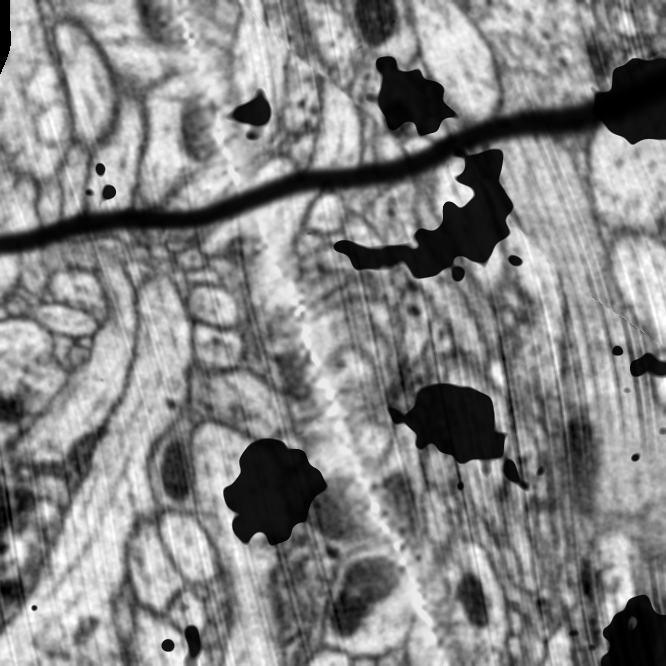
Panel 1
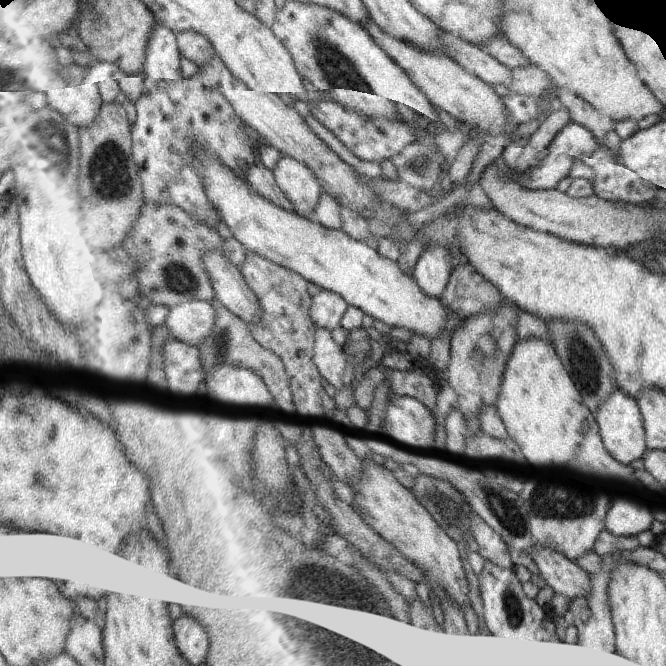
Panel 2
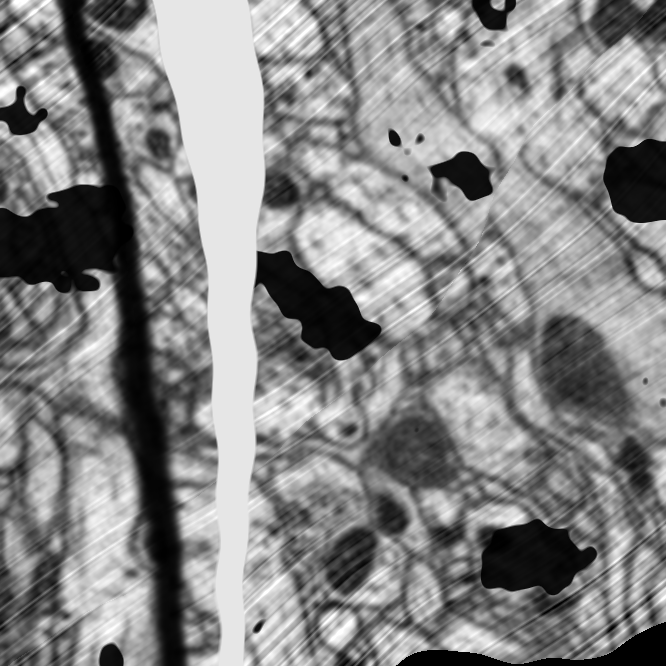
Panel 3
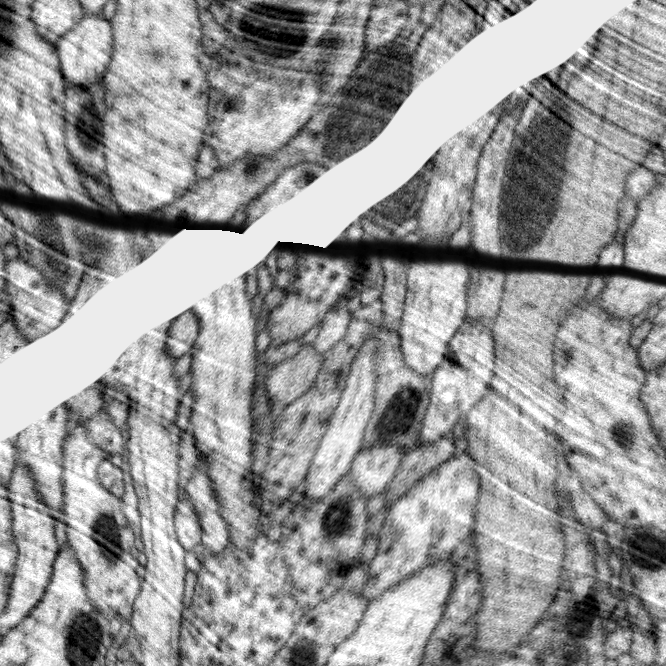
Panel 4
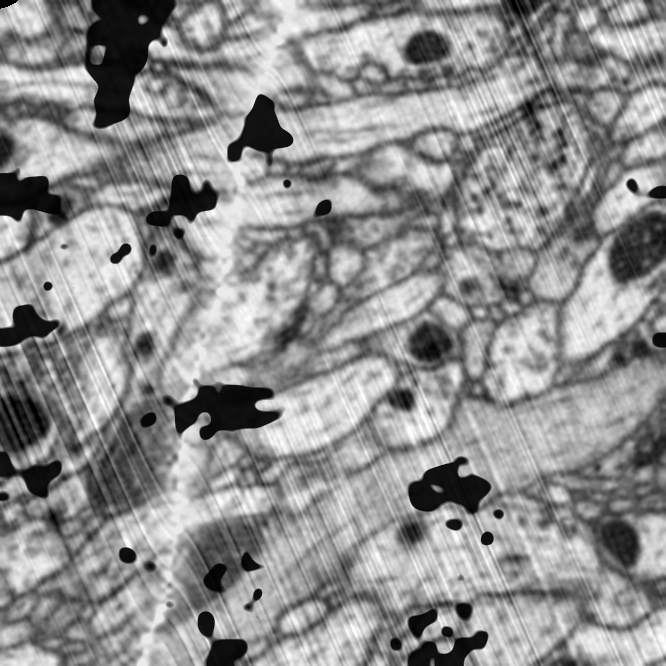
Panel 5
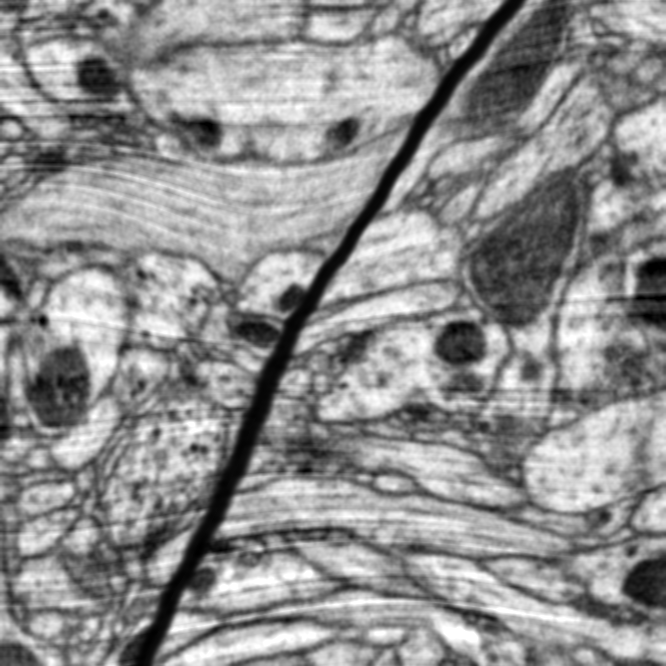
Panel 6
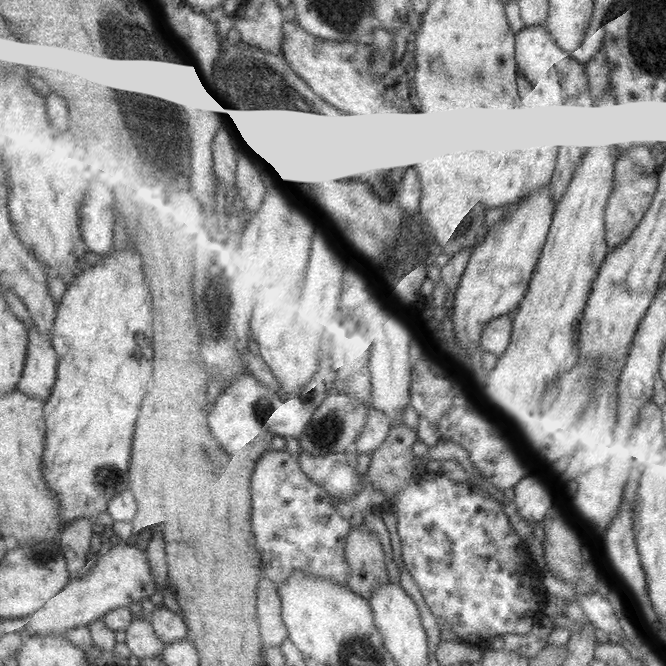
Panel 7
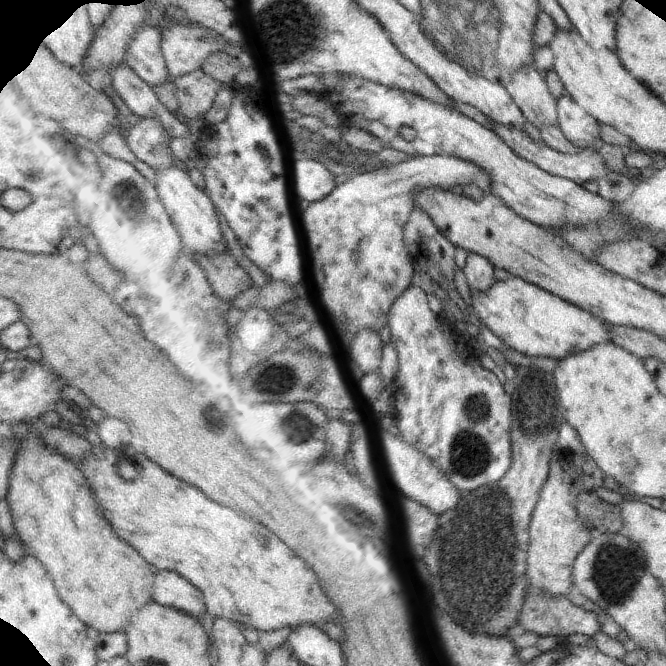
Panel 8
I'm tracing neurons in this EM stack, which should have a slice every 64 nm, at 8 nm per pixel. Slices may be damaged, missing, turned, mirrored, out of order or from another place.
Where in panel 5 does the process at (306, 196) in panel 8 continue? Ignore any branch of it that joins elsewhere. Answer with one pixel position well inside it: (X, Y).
(435, 144)

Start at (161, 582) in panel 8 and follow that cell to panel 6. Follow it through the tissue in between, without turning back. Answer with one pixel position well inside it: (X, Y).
(330, 29)

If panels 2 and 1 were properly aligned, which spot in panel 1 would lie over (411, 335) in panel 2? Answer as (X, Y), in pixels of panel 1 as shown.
(288, 335)

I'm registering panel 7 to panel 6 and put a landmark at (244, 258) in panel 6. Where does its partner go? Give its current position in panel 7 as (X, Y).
(212, 450)

